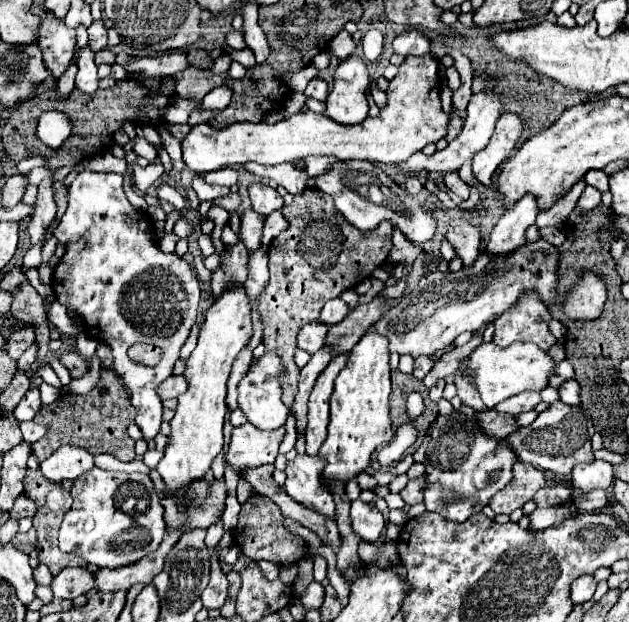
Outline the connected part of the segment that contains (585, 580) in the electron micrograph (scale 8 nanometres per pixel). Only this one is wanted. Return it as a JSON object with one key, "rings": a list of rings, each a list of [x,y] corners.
{"rings":[[[581,576],[571,584],[571,600],[573,604],[583,604],[591,600],[595,594],[595,580],[593,576]]]}

